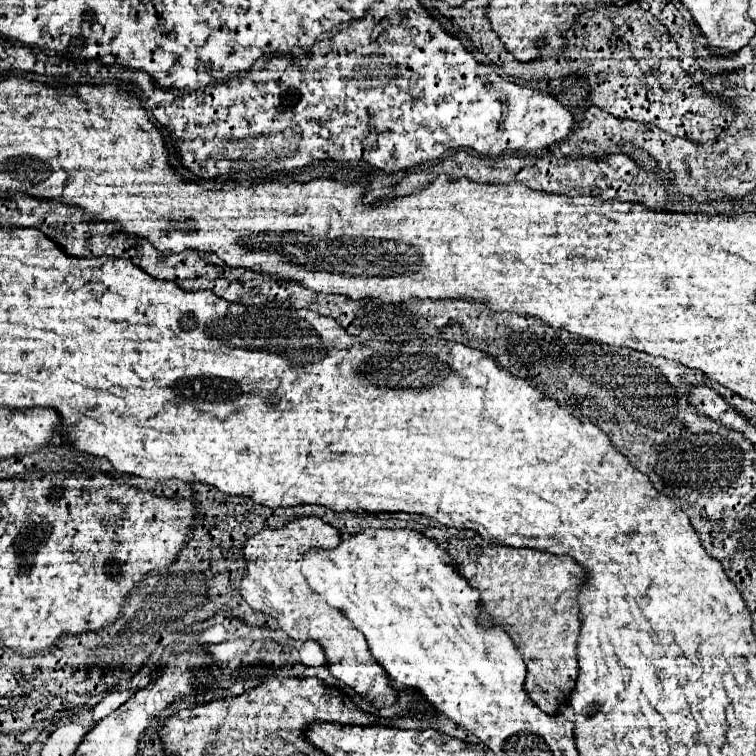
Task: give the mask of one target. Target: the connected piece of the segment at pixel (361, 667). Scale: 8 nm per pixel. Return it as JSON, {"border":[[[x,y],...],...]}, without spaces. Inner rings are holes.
{"border":[[[296,517],[280,529],[262,529],[260,533],[248,537],[242,547],[248,567],[242,577],[240,593],[252,609],[272,615],[292,639],[318,641],[326,653],[328,669],[336,679],[352,687],[362,697],[370,697],[376,709],[388,707],[396,701],[396,691],[392,689],[384,669],[372,657],[364,635],[348,621],[346,615],[342,615],[342,611],[330,607],[320,595],[316,595],[300,573],[302,555],[308,549],[332,549],[336,543],[340,543],[338,529],[318,517]]]}

